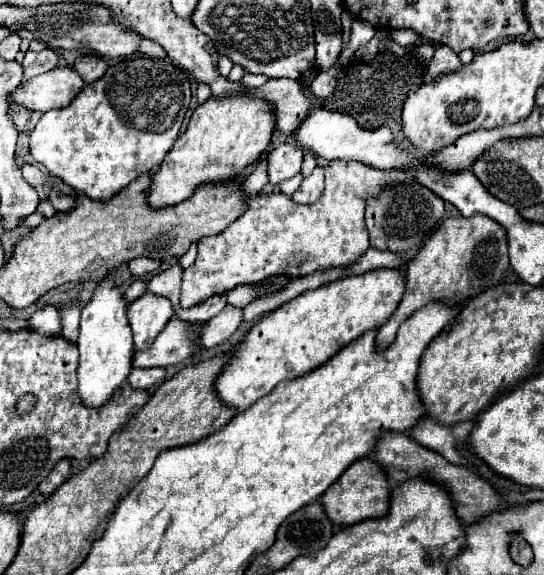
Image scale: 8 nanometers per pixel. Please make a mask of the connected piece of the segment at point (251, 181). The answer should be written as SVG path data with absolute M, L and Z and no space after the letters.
M260 160L256 170L246 178L246 182L242 184L244 192L248 196L256 196L262 192L262 188L268 184L268 178L266 178L266 160Z

